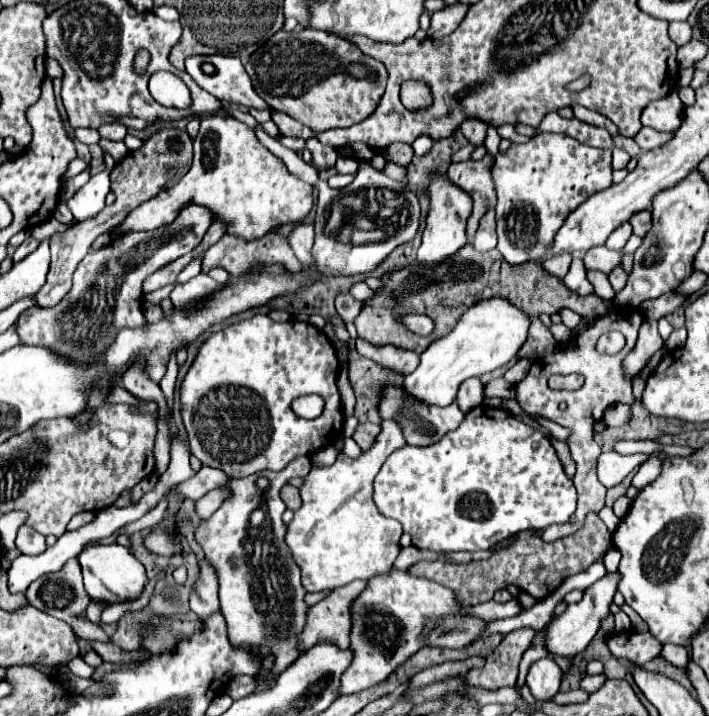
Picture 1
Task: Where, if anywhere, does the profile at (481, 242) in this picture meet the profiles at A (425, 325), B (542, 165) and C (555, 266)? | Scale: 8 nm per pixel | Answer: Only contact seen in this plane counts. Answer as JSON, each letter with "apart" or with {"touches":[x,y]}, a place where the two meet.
{"A":"apart","B":{"touches":[495,227]},"C":"apart"}

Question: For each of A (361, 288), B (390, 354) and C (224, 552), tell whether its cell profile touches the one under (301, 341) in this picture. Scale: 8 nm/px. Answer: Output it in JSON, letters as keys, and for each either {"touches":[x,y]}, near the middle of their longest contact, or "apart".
{"A":"apart","B":"apart","C":{"touches":[271,471]}}

